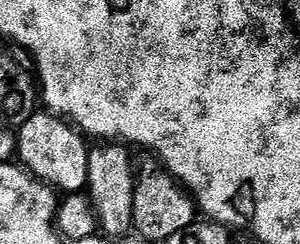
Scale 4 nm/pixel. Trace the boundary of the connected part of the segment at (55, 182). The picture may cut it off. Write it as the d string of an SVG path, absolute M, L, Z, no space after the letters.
M47 110L31 115L17 132L17 156L20 163L37 179L65 194L77 194L89 183L88 139L70 121Z

